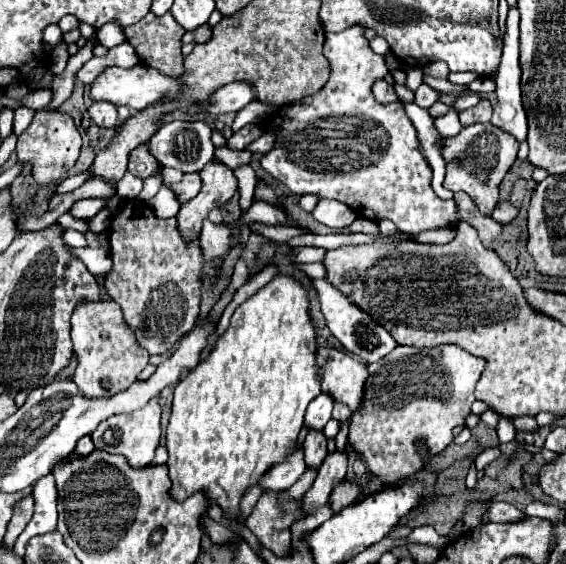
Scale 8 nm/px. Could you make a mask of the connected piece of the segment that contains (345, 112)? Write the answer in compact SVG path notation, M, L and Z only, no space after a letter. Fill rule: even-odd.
M359 24L347 30L327 34L323 44L323 54L331 64L329 82L313 96L299 102L283 106L277 114L263 122L265 130L281 128L275 148L261 158L261 166L281 184L285 184L293 194L313 194L319 200L333 198L347 204L357 214L379 222L381 218L391 220L401 232L419 234L425 230L437 230L459 224L459 212L455 200L441 200L431 188L433 170L425 156L419 152L417 130L405 114L403 104L379 104L373 97L371 86L376 80L389 73L385 56L371 50L365 38L365 28Z

